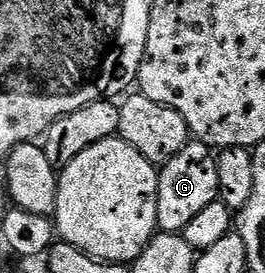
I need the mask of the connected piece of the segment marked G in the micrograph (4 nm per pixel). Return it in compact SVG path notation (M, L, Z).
M192 139L187 142L173 159L169 159L159 169L159 190L157 191L157 219L159 229L165 233L182 234L184 227L200 211L205 211L209 203L216 201L219 195L217 187L217 153L205 142Z

